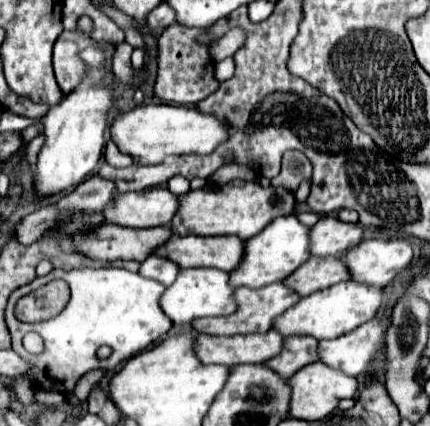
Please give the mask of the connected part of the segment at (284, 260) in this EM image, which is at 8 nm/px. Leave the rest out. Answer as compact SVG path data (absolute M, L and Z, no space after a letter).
M295 214L275 218L267 228L259 232L259 236L255 236L255 240L245 242L245 258L243 264L231 272L231 286L263 288L273 282L283 282L301 264L305 264L309 256L309 228L305 228Z

